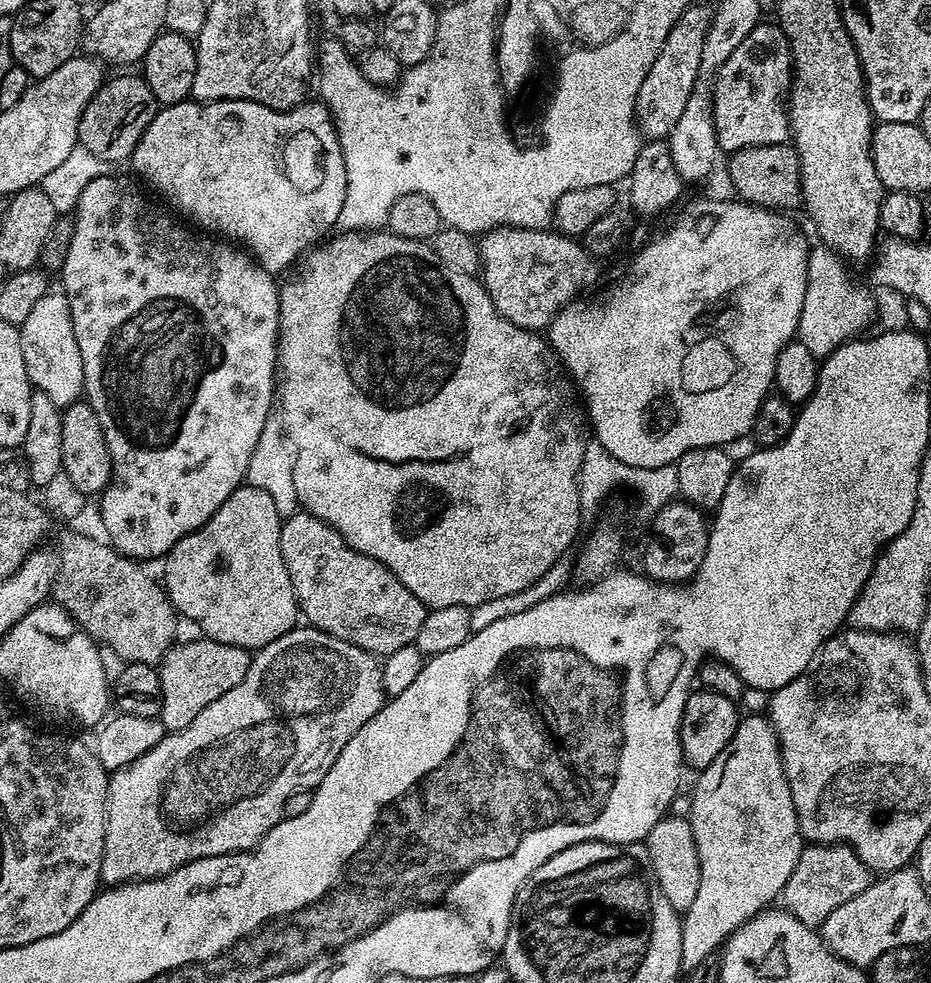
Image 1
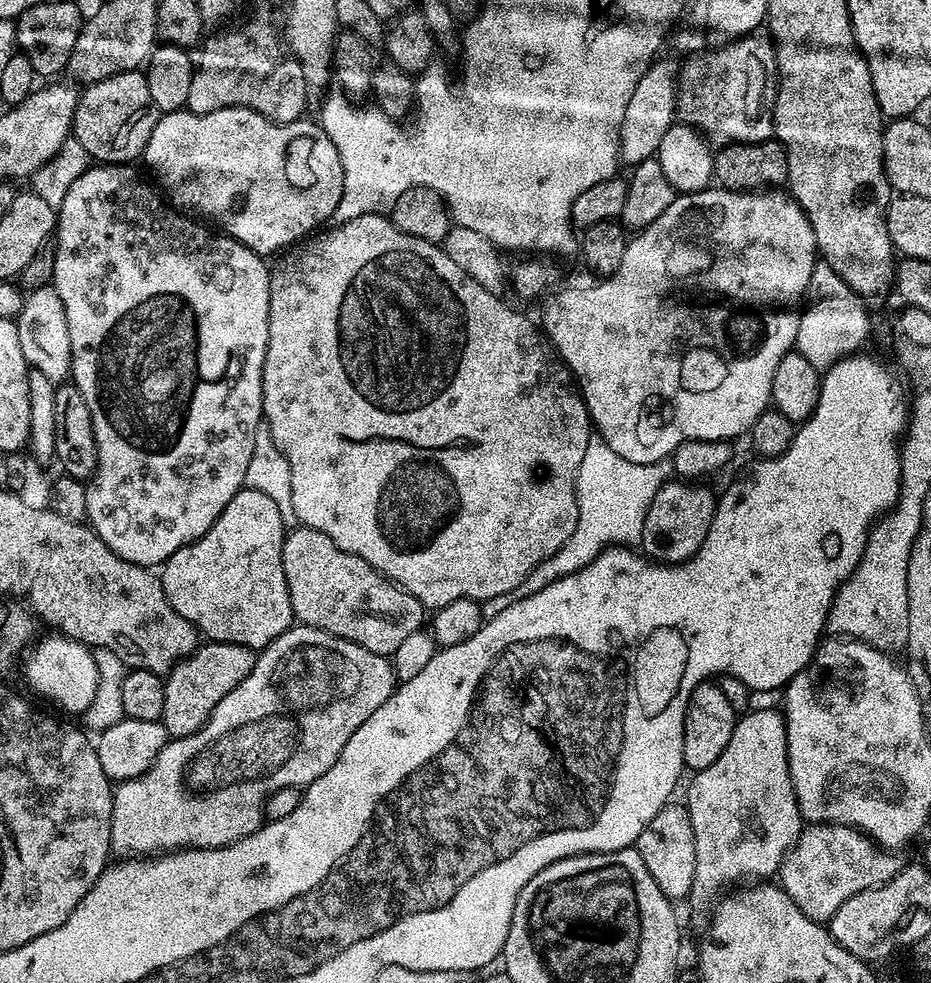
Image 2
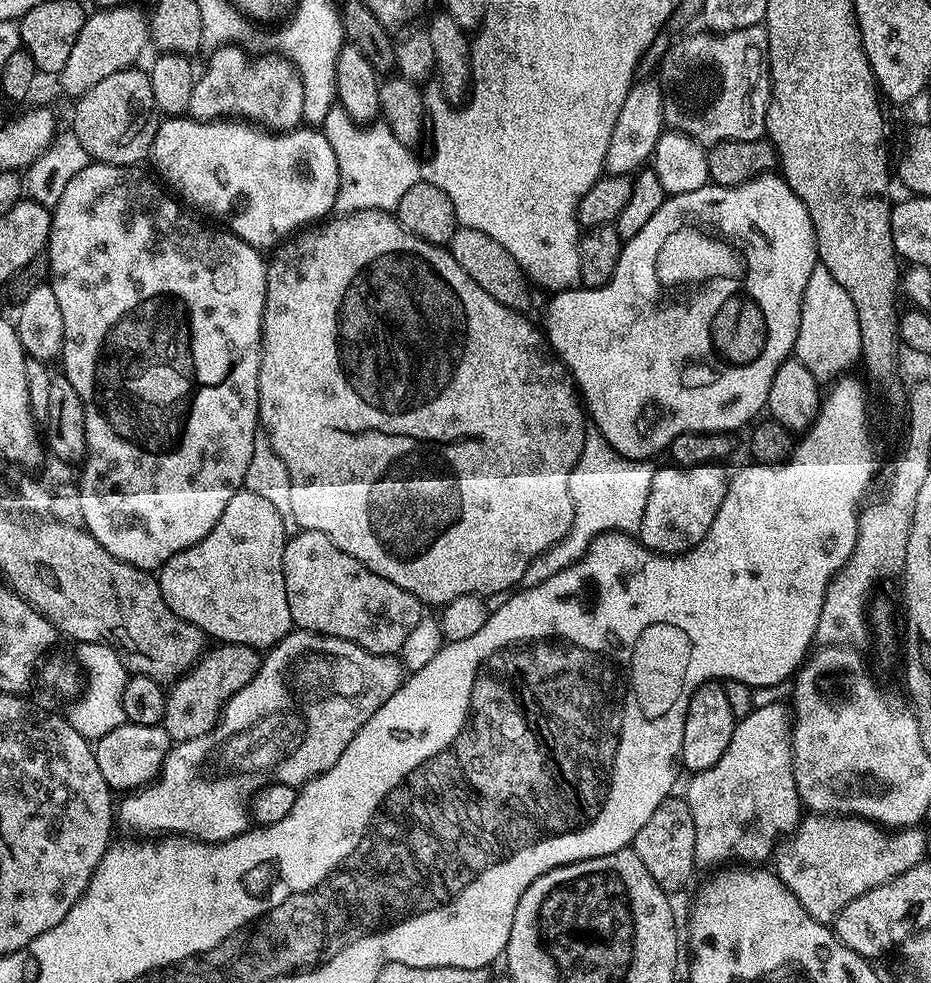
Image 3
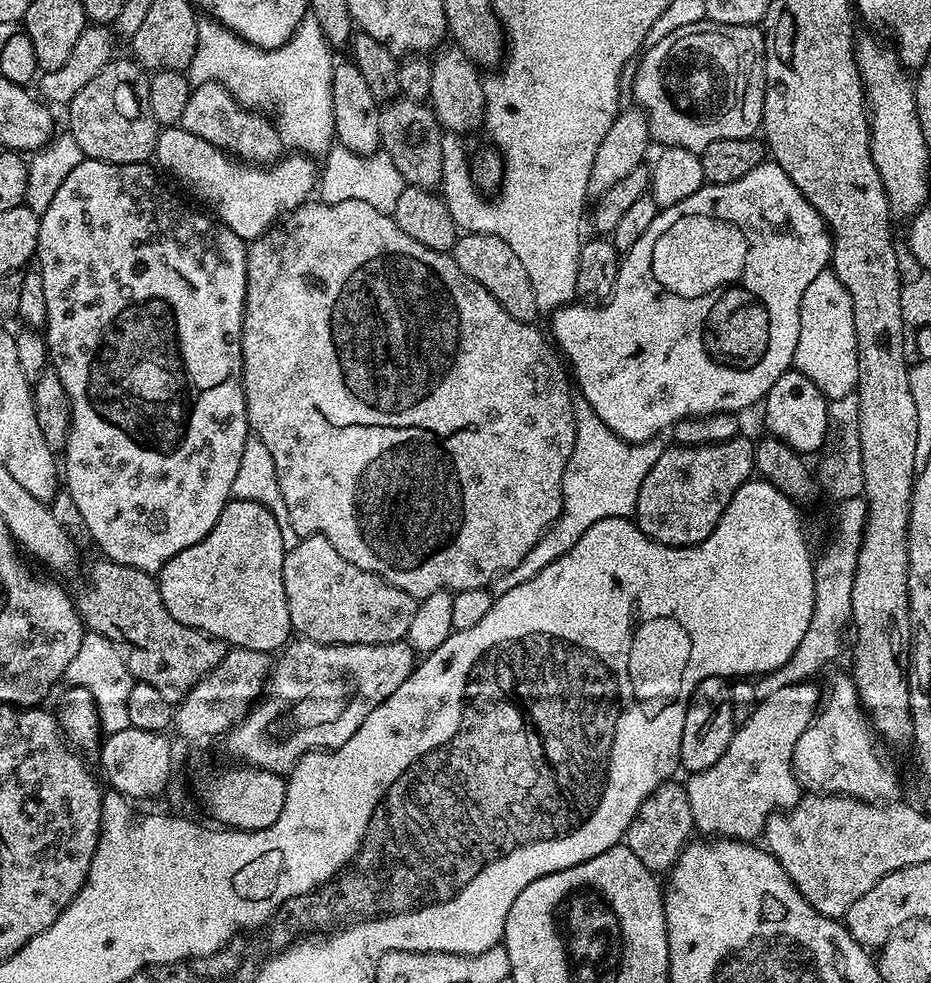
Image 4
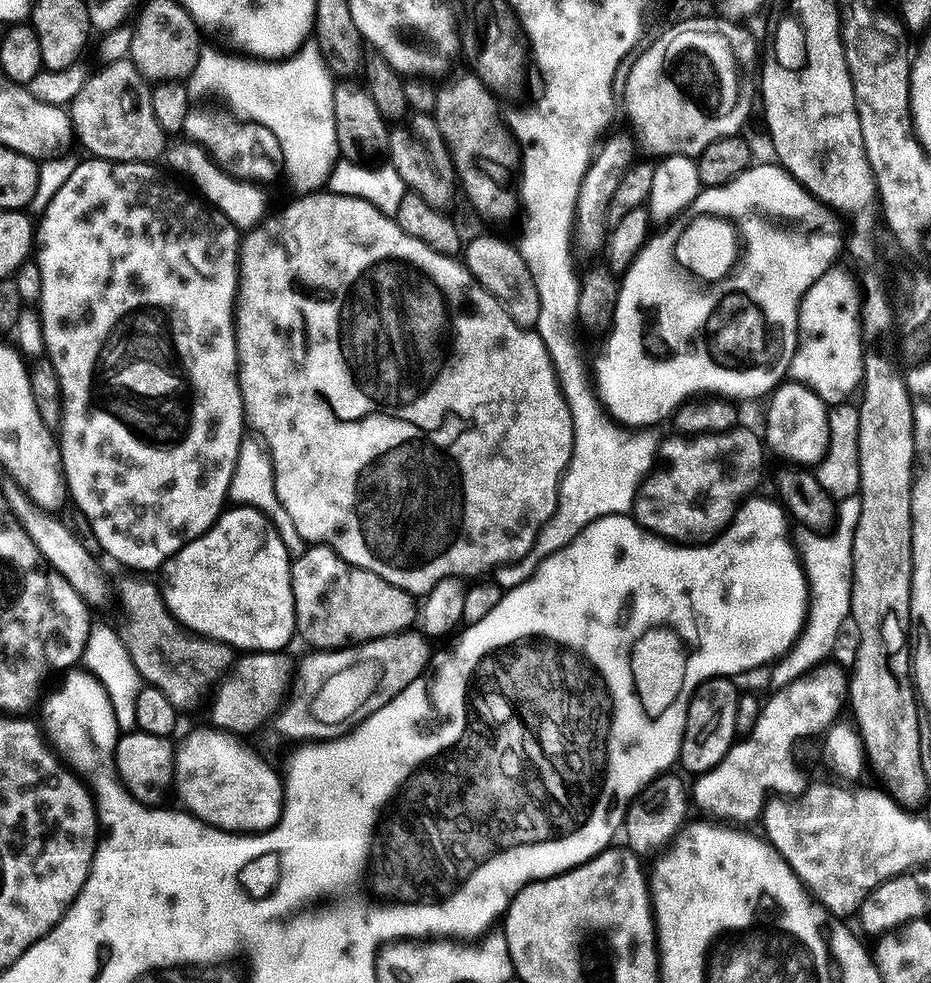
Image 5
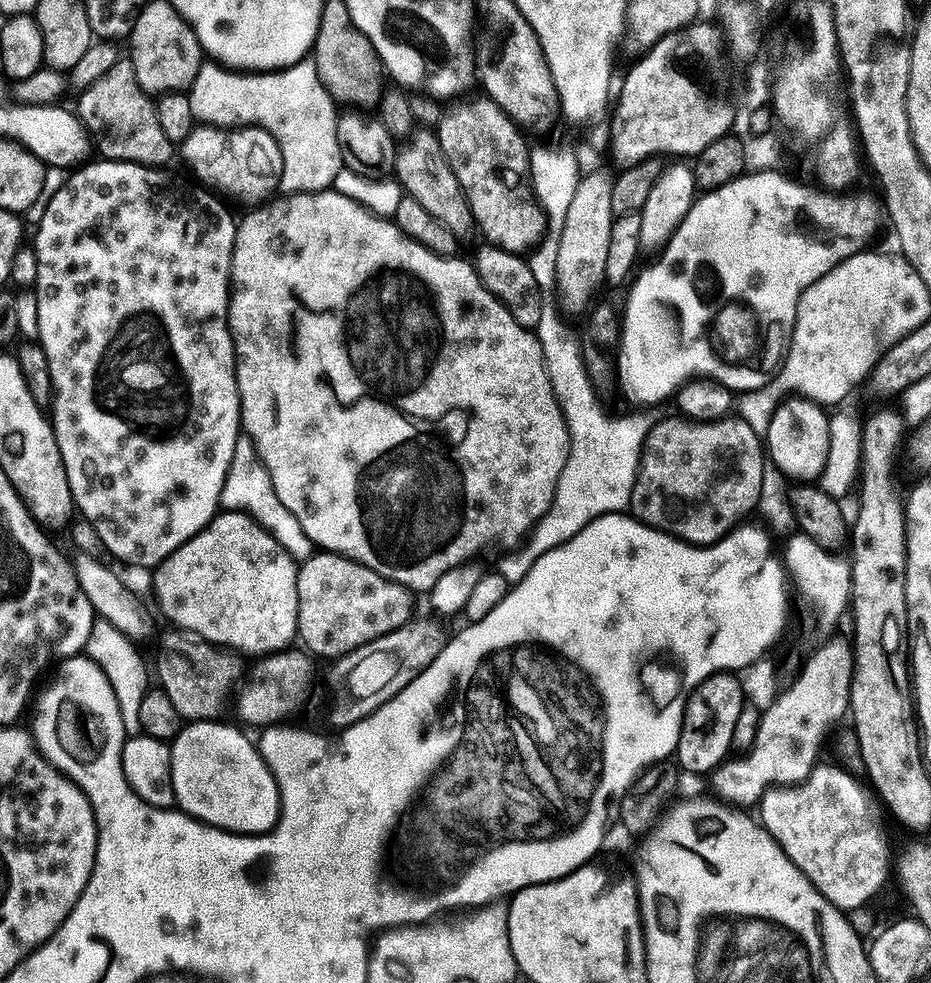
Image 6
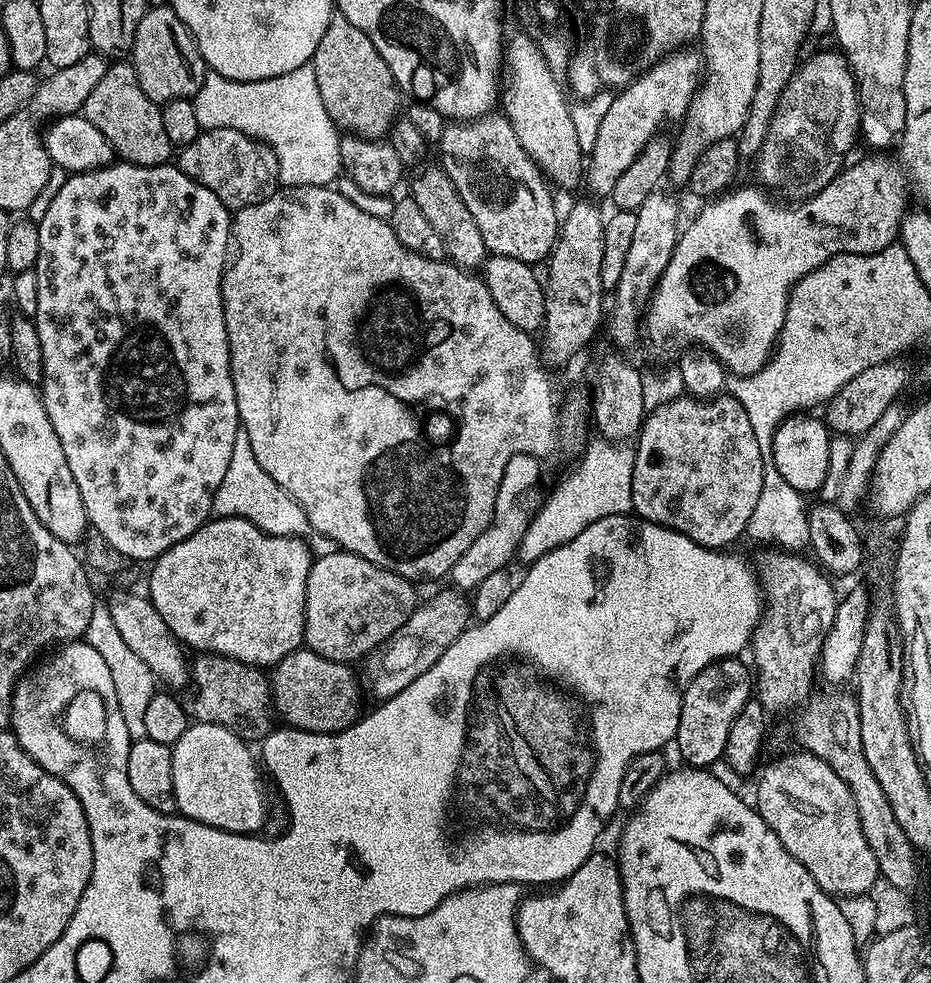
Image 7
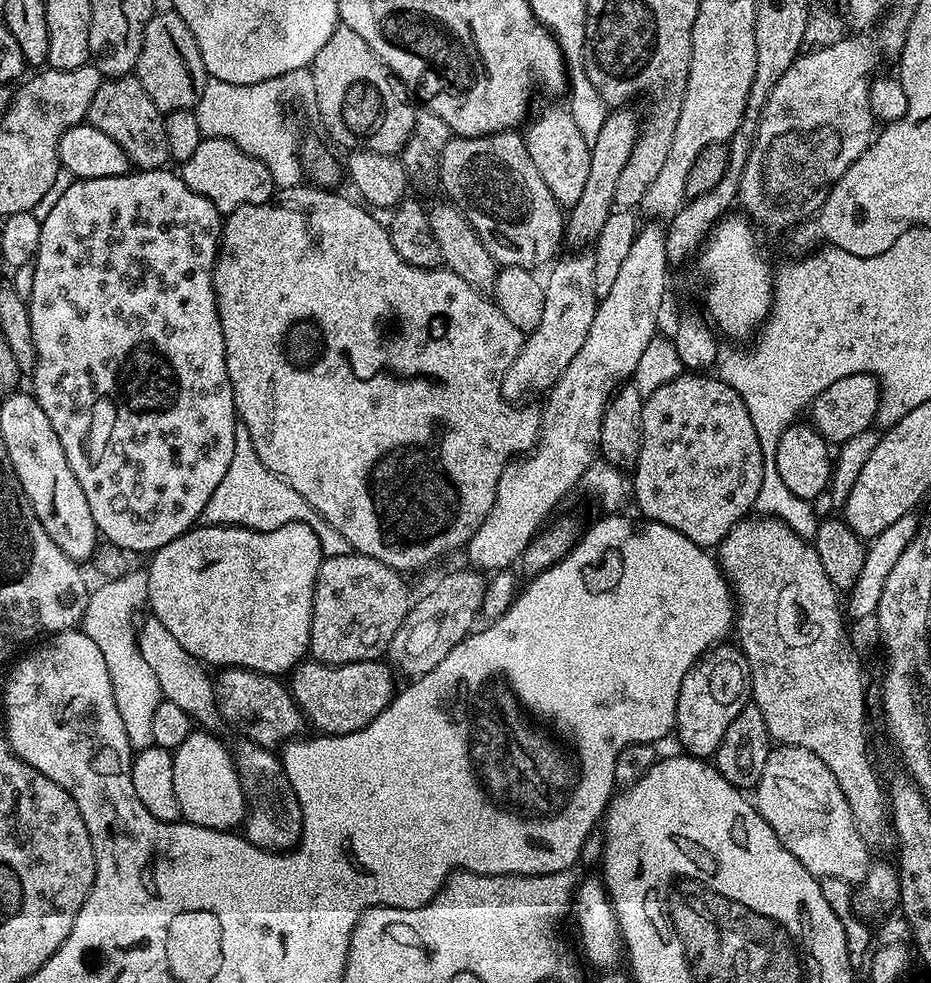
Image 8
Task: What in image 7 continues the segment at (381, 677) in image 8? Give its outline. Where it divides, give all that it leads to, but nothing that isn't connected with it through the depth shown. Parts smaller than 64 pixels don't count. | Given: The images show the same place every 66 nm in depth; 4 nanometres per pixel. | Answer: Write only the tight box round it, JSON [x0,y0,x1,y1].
[270,646,362,732]

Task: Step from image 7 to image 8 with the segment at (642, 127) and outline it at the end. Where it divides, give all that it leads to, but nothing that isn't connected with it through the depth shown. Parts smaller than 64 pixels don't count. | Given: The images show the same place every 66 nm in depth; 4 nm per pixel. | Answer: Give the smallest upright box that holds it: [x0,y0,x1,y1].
[564,106,638,250]

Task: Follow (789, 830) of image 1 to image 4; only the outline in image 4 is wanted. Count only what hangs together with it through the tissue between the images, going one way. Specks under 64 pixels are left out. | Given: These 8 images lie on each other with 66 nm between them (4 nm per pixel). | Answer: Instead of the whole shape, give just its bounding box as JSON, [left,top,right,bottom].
[687,682,822,842]

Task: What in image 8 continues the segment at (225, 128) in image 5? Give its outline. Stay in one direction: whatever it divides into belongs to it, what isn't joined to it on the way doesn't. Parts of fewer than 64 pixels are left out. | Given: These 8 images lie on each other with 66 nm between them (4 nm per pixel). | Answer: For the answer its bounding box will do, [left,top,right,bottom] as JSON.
[178,136,277,214]

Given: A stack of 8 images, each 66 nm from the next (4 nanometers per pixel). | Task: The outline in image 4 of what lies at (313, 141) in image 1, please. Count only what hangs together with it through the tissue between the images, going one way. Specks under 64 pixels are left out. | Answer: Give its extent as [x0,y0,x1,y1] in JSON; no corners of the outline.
[154,126,317,242]

